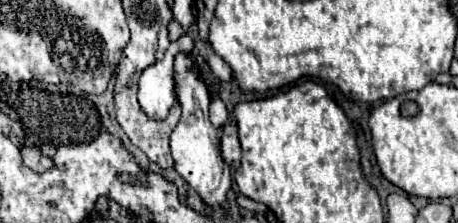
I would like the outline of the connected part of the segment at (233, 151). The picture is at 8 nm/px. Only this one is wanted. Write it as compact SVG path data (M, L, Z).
M227 123L223 127L221 149L223 149L225 163L233 169L239 169L239 165L241 165L241 147L239 147L239 137L237 137L237 125L235 123Z

